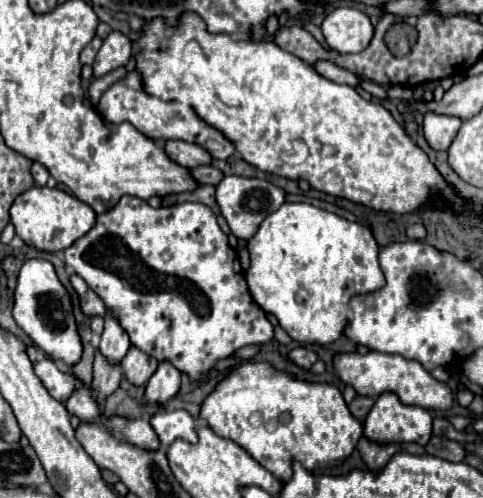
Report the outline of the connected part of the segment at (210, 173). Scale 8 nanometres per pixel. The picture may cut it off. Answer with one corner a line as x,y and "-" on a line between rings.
199,166
199,168
193,168
191,174
195,176
195,180
199,184
213,184
217,186
221,180
223,180
223,172
219,168
213,168
213,166

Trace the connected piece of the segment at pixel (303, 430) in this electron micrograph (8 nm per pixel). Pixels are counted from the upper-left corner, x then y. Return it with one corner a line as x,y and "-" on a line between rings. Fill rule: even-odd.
245,362
235,372
231,372
211,396
201,404
201,418
209,422
211,430
223,438
233,440
245,448
263,468
267,468
281,482
289,482
293,476
291,462
297,460
305,470
315,472
319,468
341,466
357,446
357,440
363,436
363,422
351,416
341,392
331,384
307,384
299,382
283,372
275,372
269,364

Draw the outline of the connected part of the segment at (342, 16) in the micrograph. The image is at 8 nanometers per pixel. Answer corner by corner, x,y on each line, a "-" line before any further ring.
337,8
325,16
321,32
331,50
339,54
355,54
365,50
371,42
373,24
355,8

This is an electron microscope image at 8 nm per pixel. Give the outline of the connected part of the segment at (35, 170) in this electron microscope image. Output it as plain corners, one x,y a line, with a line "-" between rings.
33,162
31,174
33,174
33,178
35,178
35,184
39,184
39,186
45,186
47,180
49,180
49,172
47,172
47,168
41,166
39,162

